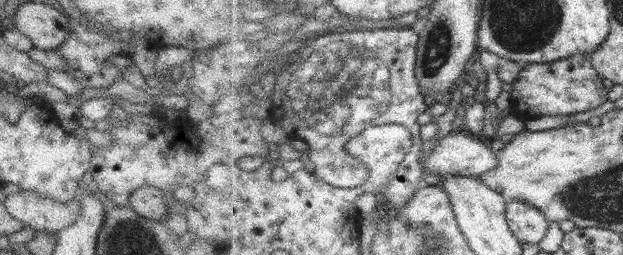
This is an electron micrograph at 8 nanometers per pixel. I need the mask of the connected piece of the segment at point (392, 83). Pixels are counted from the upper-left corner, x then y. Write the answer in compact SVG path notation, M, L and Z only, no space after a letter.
M363 26L347 32L324 31L322 36L316 38L316 42L320 42L320 46L316 46L312 54L302 58L302 49L306 52L304 44L297 51L298 54L294 58L294 62L282 71L284 78L280 78L280 88L274 96L274 100L284 102L284 106L281 106L282 110L287 111L288 118L292 118L292 122L296 122L296 130L300 130L300 139L305 140L311 148L308 155L315 167L314 174L333 187L352 189L362 186L370 179L370 172L368 172L366 164L362 164L360 158L342 153L341 148L344 143L350 142L361 131L372 125L401 124L407 126L413 134L413 147L381 194L386 206L399 212L414 196L414 193L424 186L423 178L426 175L423 164L418 162L423 142L420 138L418 118L429 107L426 106L425 94L420 92L421 88L415 70L420 34L416 34L410 28L396 27L377 30Z

